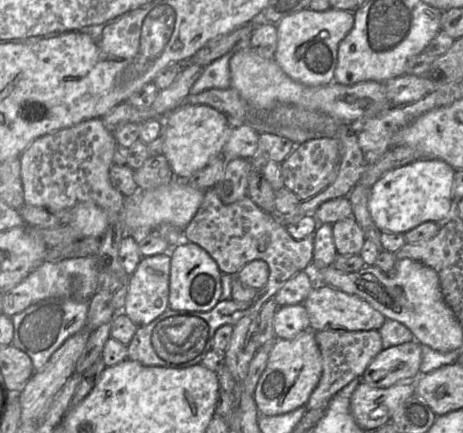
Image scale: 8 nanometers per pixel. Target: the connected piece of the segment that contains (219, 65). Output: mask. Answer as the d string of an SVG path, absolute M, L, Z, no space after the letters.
M251 32L242 37L230 51L206 66L199 79L191 87L190 95L196 95L209 89L230 88L230 60L238 51L249 47L250 38Z

